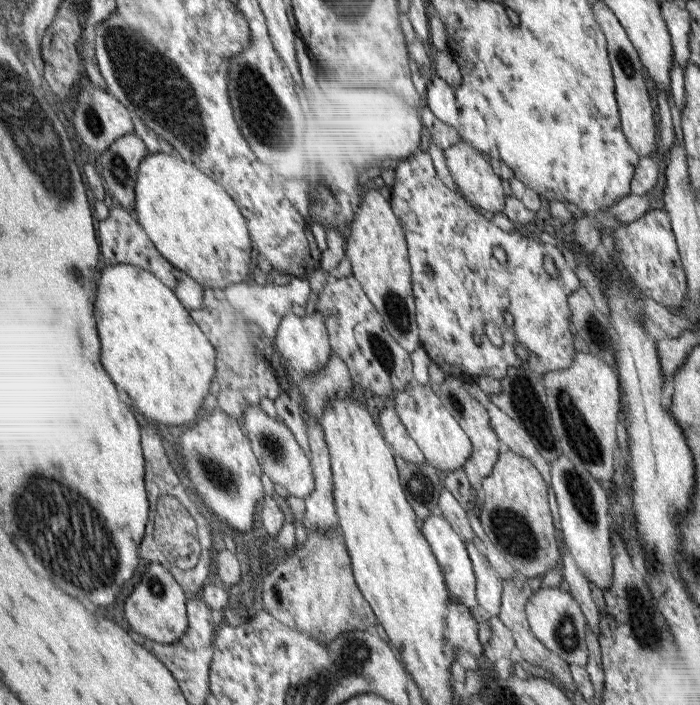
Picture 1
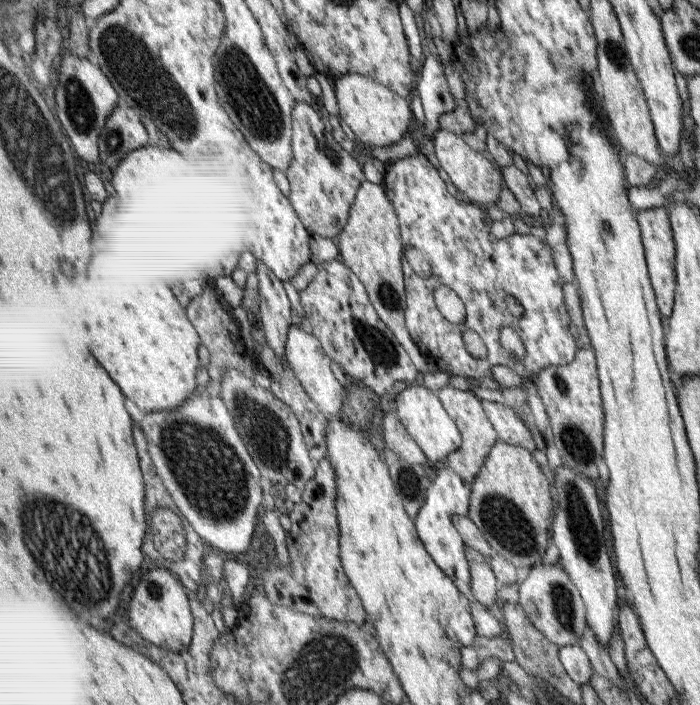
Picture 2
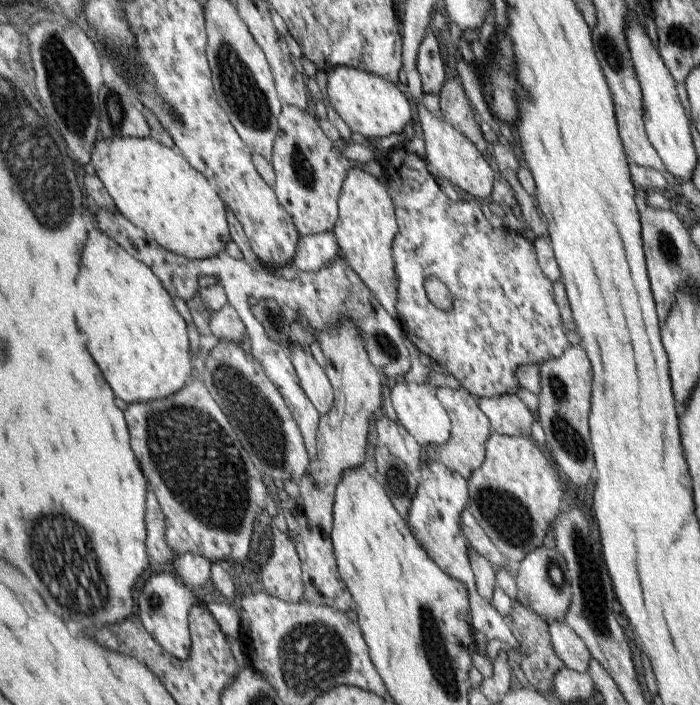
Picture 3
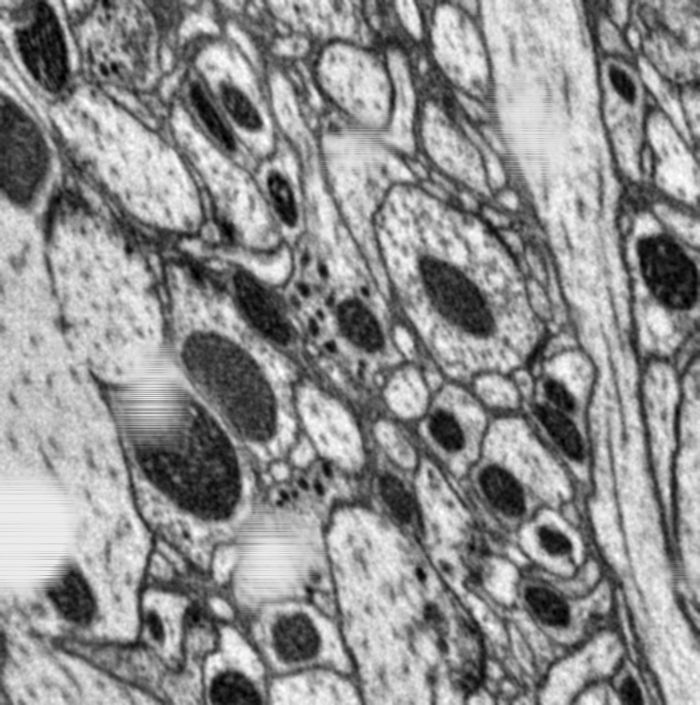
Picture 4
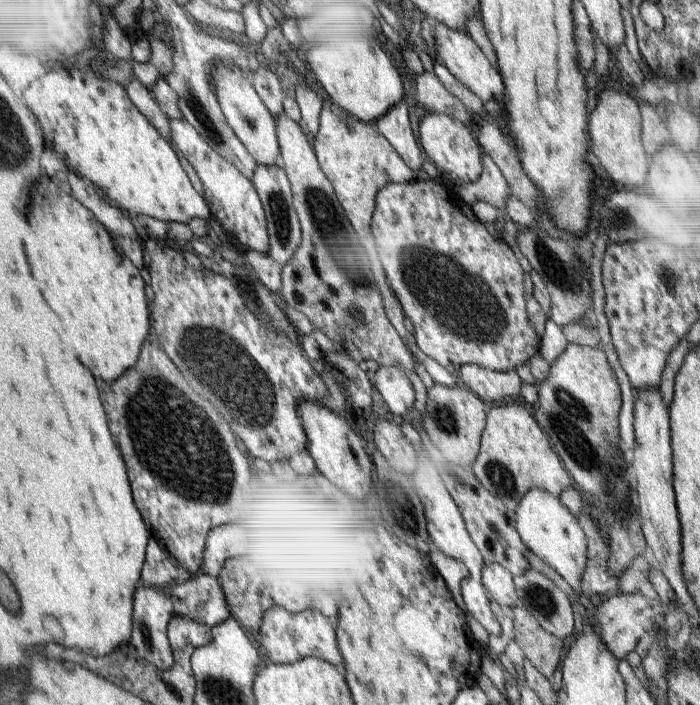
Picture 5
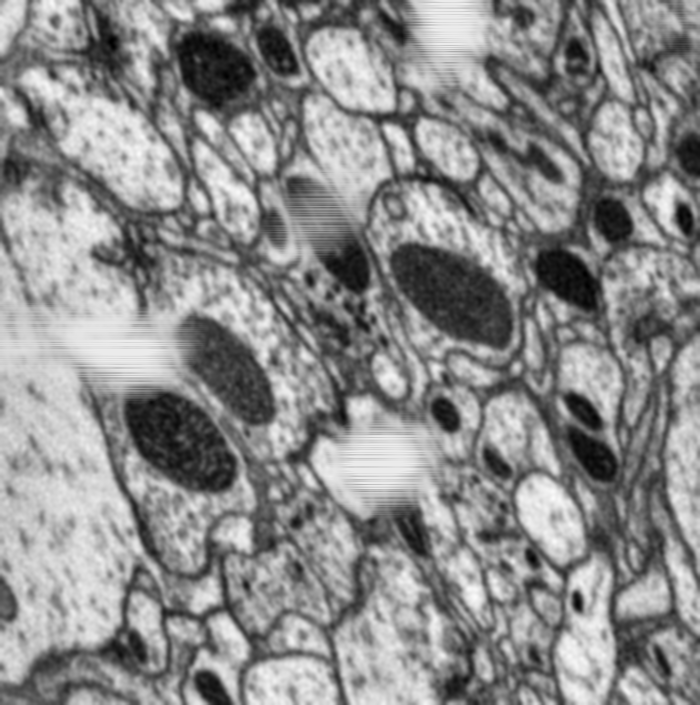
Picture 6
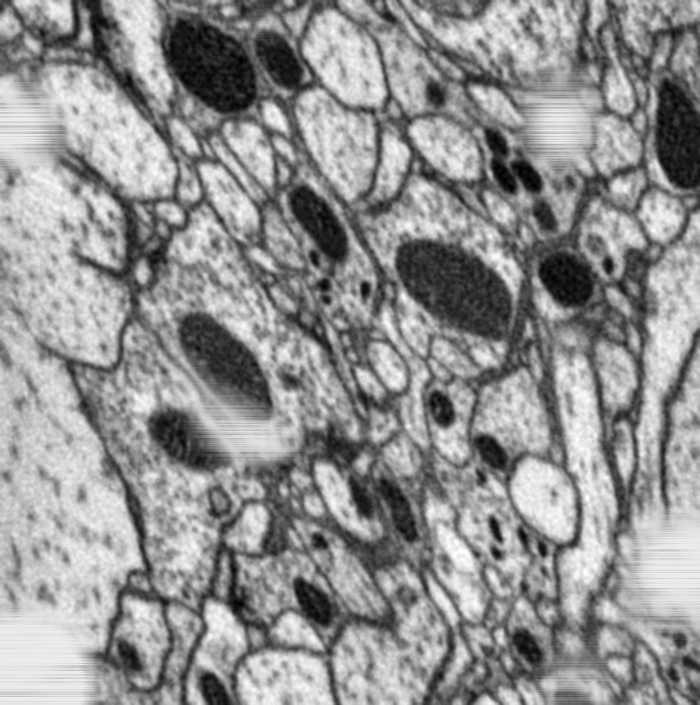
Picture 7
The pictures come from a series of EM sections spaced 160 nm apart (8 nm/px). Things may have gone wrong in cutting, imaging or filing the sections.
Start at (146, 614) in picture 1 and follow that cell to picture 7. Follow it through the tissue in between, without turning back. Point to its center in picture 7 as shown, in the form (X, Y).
(141, 640)

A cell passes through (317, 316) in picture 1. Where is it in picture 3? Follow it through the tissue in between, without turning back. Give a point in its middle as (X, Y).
(319, 388)

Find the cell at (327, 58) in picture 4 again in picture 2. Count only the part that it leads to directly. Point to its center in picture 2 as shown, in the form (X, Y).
(380, 118)

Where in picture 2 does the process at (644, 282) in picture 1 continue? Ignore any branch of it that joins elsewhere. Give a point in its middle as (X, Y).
(656, 224)

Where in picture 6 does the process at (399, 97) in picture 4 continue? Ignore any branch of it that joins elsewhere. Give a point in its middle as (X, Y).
(405, 153)

